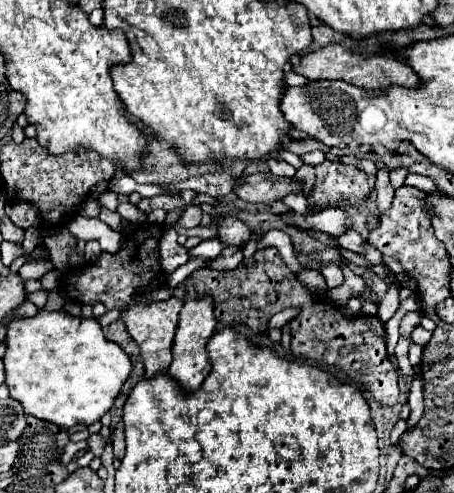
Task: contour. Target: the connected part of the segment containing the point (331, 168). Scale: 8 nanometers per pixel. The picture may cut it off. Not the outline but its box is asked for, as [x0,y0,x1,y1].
[307,161,375,207]

